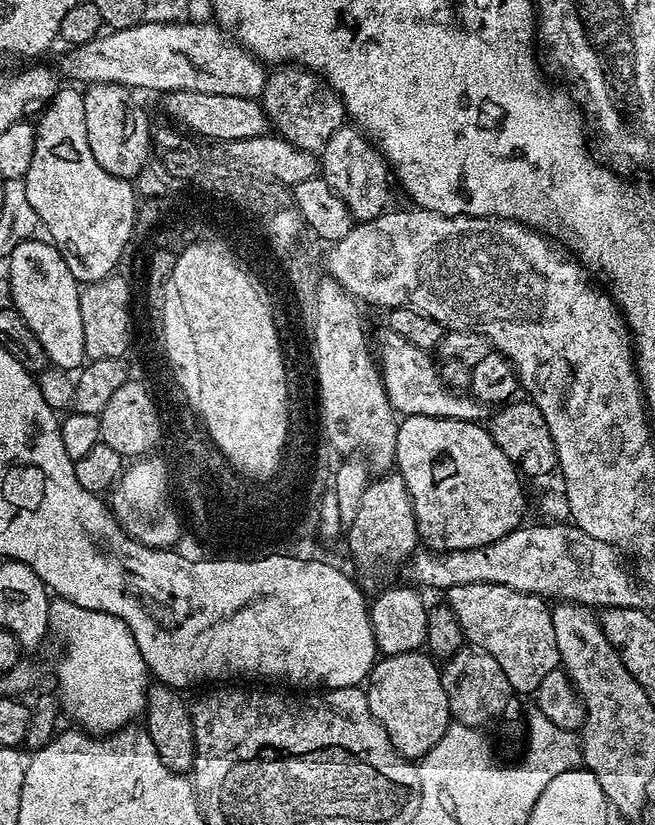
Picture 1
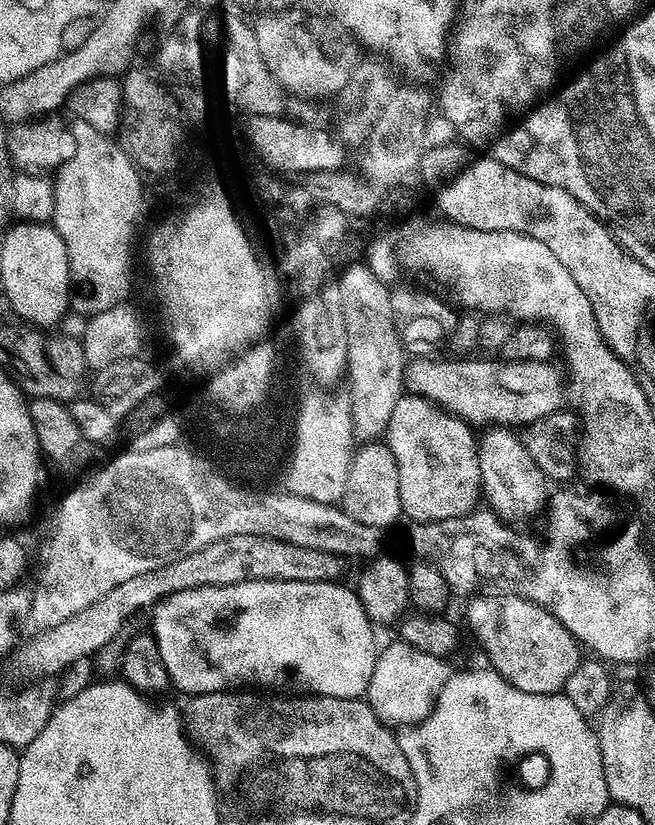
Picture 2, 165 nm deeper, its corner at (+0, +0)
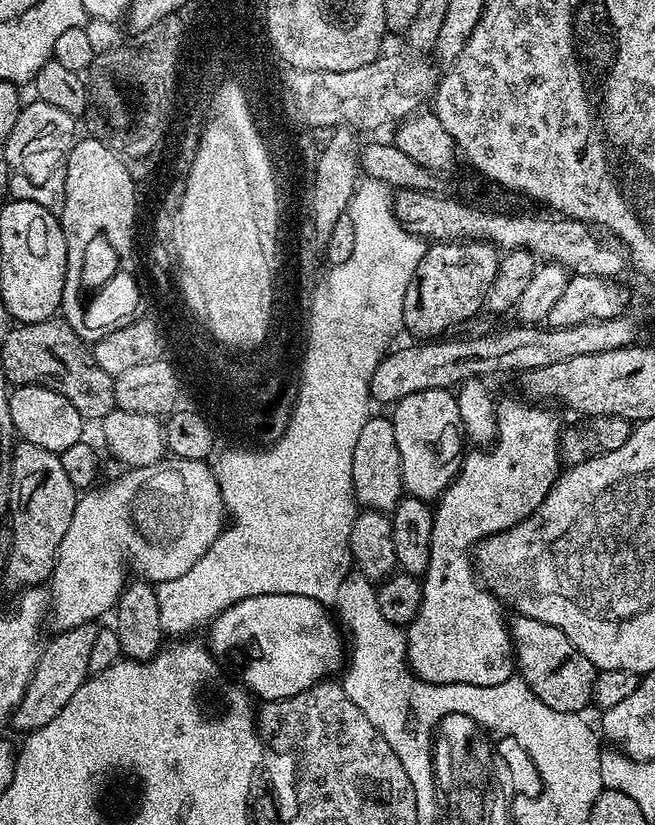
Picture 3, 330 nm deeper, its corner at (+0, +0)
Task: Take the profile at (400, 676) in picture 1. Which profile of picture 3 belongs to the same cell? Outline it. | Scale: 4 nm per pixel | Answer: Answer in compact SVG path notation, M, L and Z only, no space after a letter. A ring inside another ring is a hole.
M500 400L495 405L495 440L487 450L469 451L461 459L460 471L452 480L452 485L434 504L430 558L420 580L418 614L406 628L408 666L413 676L431 684L498 686L514 676L514 645L509 625L506 620L504 624L504 616L500 613L502 604L478 583L477 570L470 553L487 536L508 531L516 523L525 520L546 498L553 484L557 483L558 473L562 468L562 423L560 424L559 418L548 409L551 407L520 400Z

